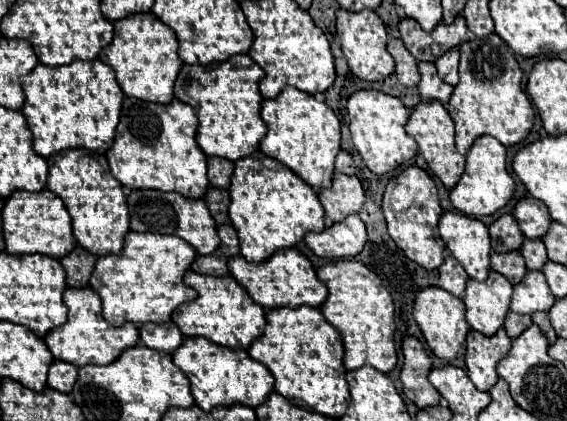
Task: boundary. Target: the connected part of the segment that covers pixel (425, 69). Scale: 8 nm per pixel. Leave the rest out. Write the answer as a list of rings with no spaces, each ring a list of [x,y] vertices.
[[[419,63],[419,73],[421,73],[421,83],[417,85],[421,99],[423,101],[439,101],[443,105],[449,103],[449,97],[453,93],[451,85],[445,85],[435,71],[433,63]]]

